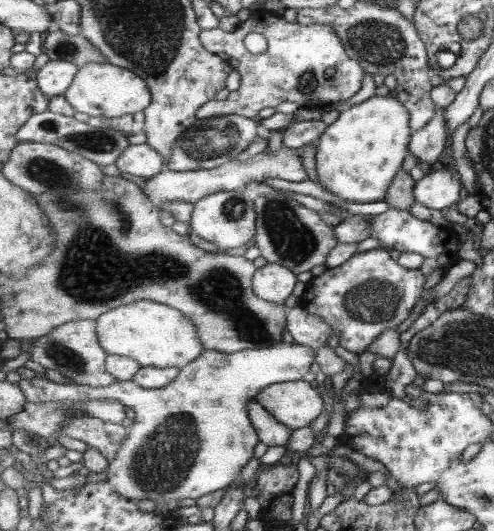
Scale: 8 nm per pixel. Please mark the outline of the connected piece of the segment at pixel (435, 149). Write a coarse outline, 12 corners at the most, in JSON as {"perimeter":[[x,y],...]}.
{"perimeter":[[438,107],[431,123],[412,132],[408,151],[423,163],[442,161],[449,121]]}

